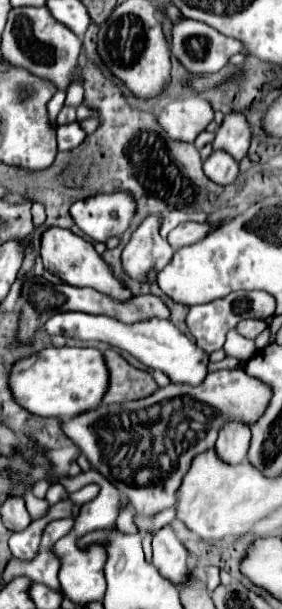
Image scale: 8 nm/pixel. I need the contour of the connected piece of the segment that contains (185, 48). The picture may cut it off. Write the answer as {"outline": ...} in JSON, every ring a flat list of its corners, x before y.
{"outline":[[182,19,182,21,174,23,170,51,180,61,180,65,188,73,194,73,194,75,220,71,234,53,242,53,244,57,250,55,250,51,246,49,246,45,242,41,238,41,234,37,226,37,226,35,214,31,212,27,206,27,204,23,198,23,198,21,192,21,192,19]]}

